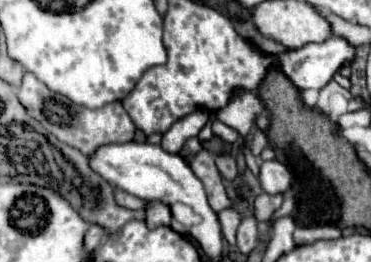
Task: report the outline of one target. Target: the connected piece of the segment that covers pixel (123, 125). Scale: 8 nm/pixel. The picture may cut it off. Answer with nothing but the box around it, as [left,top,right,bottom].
[17,73,135,157]

